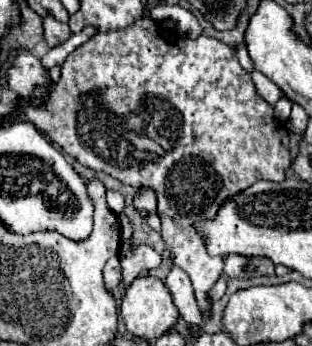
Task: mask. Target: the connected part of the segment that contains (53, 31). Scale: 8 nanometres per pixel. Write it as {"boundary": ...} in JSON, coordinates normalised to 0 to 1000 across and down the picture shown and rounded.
{"boundary":[[[144,46],[138,52],[138,87],[144,87],[138,104],[144,104],[144,121],[151,121],[157,139],[176,139],[176,133],[202,127],[228,104],[221,75],[208,64],[176,58],[170,46]]]}

